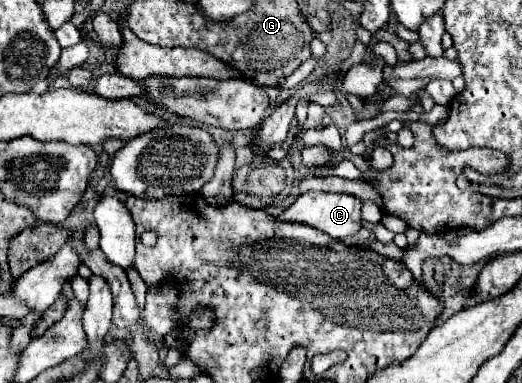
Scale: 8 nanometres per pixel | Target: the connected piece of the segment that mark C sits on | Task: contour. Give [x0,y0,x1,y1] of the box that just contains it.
[278,192,364,240]

